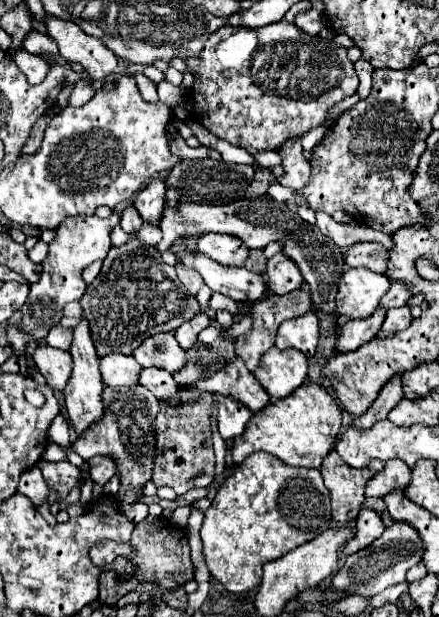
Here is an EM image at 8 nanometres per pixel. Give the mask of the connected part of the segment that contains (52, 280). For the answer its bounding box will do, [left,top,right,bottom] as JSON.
[20,212,120,344]

